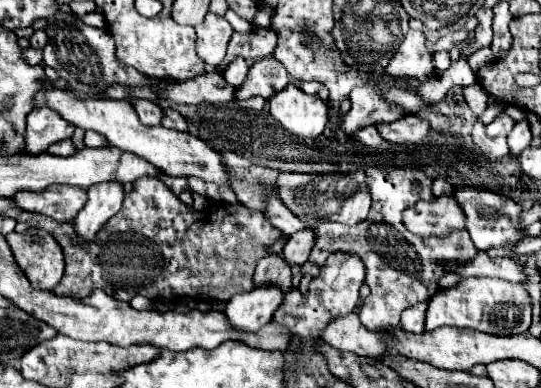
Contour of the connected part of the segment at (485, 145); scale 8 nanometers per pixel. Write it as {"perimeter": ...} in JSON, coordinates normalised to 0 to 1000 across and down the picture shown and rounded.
{"perimeter":[[[880,317],[872,332],[872,358],[876,369],[887,379],[891,399],[898,405],[898,415],[921,415],[924,405],[932,405],[939,394],[939,374],[935,374],[935,353],[917,353],[906,358],[895,338],[891,317]]]}

